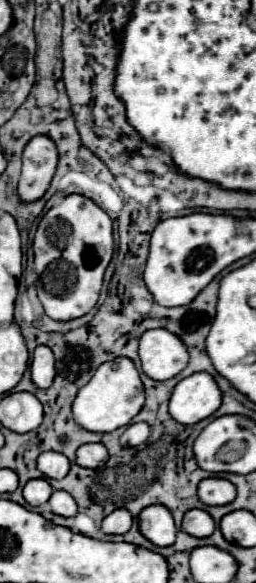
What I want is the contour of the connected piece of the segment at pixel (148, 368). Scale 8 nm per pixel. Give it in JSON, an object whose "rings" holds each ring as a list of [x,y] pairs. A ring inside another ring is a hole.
{"rings":[[[164,328],[146,330],[140,338],[142,370],[152,380],[168,380],[180,374],[188,364],[188,350],[176,334]]]}

